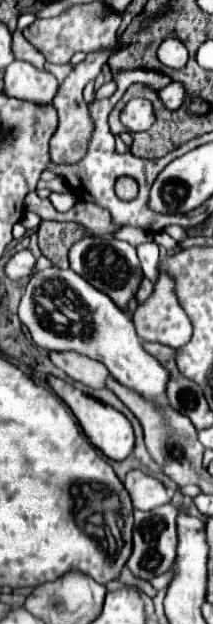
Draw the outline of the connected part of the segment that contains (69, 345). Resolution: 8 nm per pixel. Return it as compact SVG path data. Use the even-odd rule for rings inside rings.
M44 269L40 273L34 273L24 289L24 295L20 299L20 307L18 307L18 317L20 321L28 327L34 343L46 351L76 351L80 355L86 355L90 359L96 359L100 363L104 363L112 377L122 383L124 387L128 389L134 389L136 393L140 393L144 399L148 401L154 401L158 403L160 407L166 405L166 389L168 389L168 381L170 381L170 373L166 371L166 367L156 359L152 357L146 349L144 349L144 341L138 337L136 333L136 327L134 327L134 321L114 305L114 301L110 297L106 297L104 293L100 293L98 289L94 289L86 279L82 279L80 275L76 275L72 269ZM52 279L58 279L60 283L64 283L66 287L70 287L78 299L90 309L90 315L92 315L92 331L88 335L78 335L78 337L72 337L72 335L58 335L46 327L42 327L42 321L40 317L36 315L36 291L46 283L46 281L52 281Z

